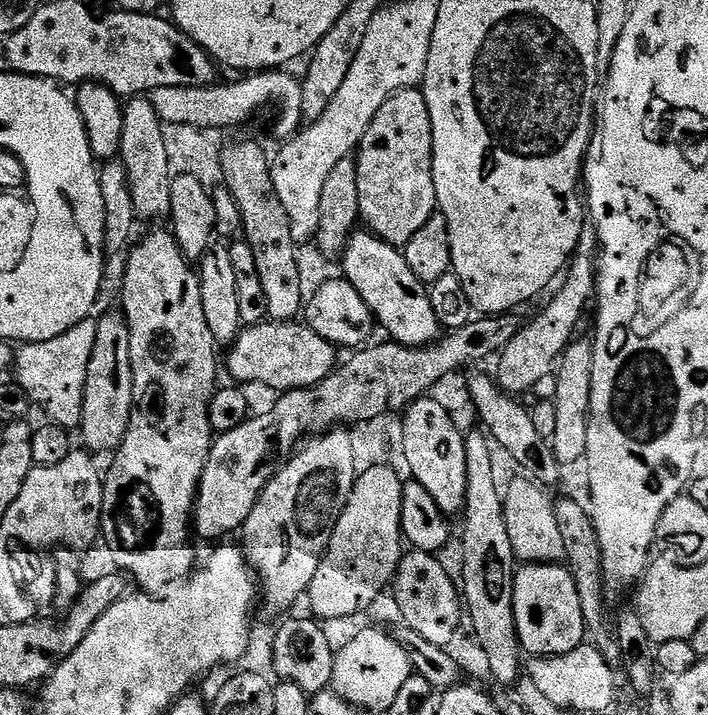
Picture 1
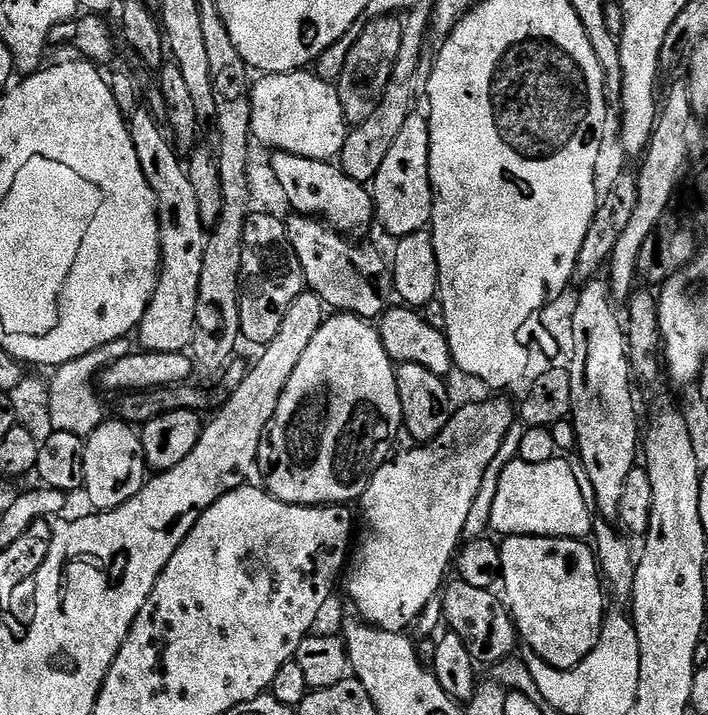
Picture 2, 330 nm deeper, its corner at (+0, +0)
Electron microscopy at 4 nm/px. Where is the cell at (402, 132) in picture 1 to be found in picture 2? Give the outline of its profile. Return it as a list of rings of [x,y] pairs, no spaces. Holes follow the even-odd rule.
[[[411,114],[406,118],[394,146],[382,161],[382,170],[378,170],[370,185],[374,216],[392,238],[409,236],[427,229],[432,219],[432,179],[428,173],[430,166],[430,130],[427,115]]]

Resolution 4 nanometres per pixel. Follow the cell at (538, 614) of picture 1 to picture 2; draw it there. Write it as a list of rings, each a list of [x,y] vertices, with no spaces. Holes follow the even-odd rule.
[[[505,536],[500,544],[502,596],[512,614],[519,639],[555,668],[573,668],[582,663],[594,650],[604,625],[606,588],[602,583],[597,553],[593,549],[591,552],[586,545],[583,539],[560,536]]]

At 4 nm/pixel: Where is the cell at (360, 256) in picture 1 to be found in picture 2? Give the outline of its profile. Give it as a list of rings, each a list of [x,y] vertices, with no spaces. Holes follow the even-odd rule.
[[[273,151],[272,176],[280,183],[293,213],[323,218],[336,231],[356,234],[374,224],[372,193],[365,185],[344,173],[343,168],[327,160],[311,160],[289,152]]]

